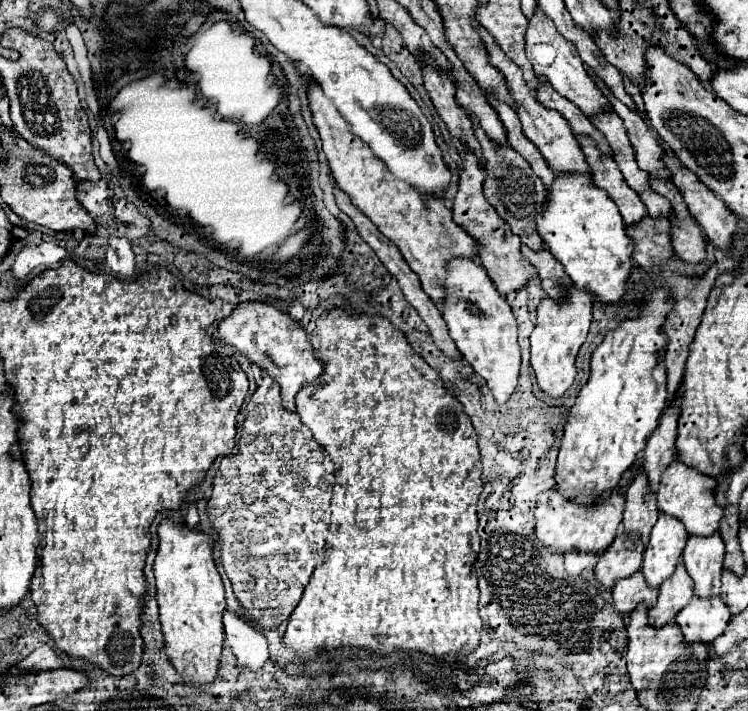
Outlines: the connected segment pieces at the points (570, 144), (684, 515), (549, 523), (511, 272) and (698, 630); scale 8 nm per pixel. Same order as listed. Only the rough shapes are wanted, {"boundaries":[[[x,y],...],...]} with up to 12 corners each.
{"boundaries":[[[481,25],[525,137],[555,173],[589,173],[567,119],[543,107],[521,69]],[[681,459],[661,475],[657,505],[689,535],[719,529],[717,481]],[[557,487],[537,497],[535,537],[563,553],[613,543],[625,495],[583,505]],[[463,151],[453,221],[477,243],[501,295],[537,275],[483,197],[485,169]],[[693,597],[675,617],[685,641],[713,643],[731,611]]]}

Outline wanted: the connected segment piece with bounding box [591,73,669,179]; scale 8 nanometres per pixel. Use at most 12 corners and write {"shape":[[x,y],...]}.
{"shape":[[603,81],[595,83],[623,119],[637,165],[669,179],[659,137],[645,119],[623,105]]}

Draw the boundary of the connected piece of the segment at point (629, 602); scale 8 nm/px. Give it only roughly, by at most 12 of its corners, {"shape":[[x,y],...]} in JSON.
{"shape":[[639,571],[613,585],[613,605],[627,621],[637,603],[653,607],[651,589]]}

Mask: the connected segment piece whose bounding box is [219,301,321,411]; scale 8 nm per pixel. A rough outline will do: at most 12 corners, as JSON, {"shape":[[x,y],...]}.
{"shape":[[239,303],[219,337],[281,385],[283,407],[321,375],[305,329]]}

